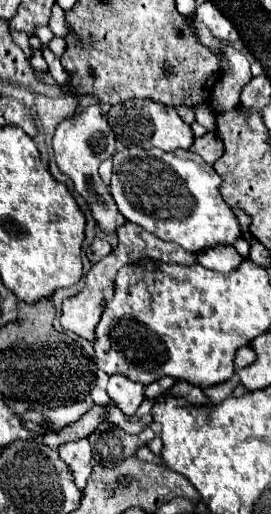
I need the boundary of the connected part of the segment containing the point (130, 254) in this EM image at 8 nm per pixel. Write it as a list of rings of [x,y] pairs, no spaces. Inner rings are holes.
[[[124,223],[124,227],[120,227],[118,247],[102,261],[112,261],[112,271],[116,271],[118,267],[124,267],[142,257],[178,265],[196,263],[196,255],[184,251],[182,247],[176,247],[174,243],[164,243],[162,239],[156,239],[156,235],[148,235],[148,231],[136,227],[136,223]]]

